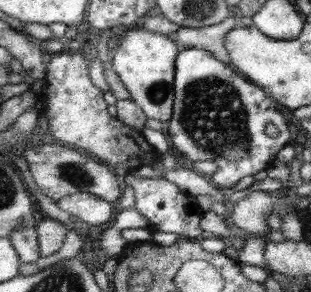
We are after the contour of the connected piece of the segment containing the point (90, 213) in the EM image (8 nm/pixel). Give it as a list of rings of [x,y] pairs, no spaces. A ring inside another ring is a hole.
[[[78,194],[78,196],[68,196],[58,204],[58,208],[70,216],[76,216],[78,220],[90,224],[106,224],[116,210],[116,204],[110,204],[106,200],[100,200],[90,194]]]

